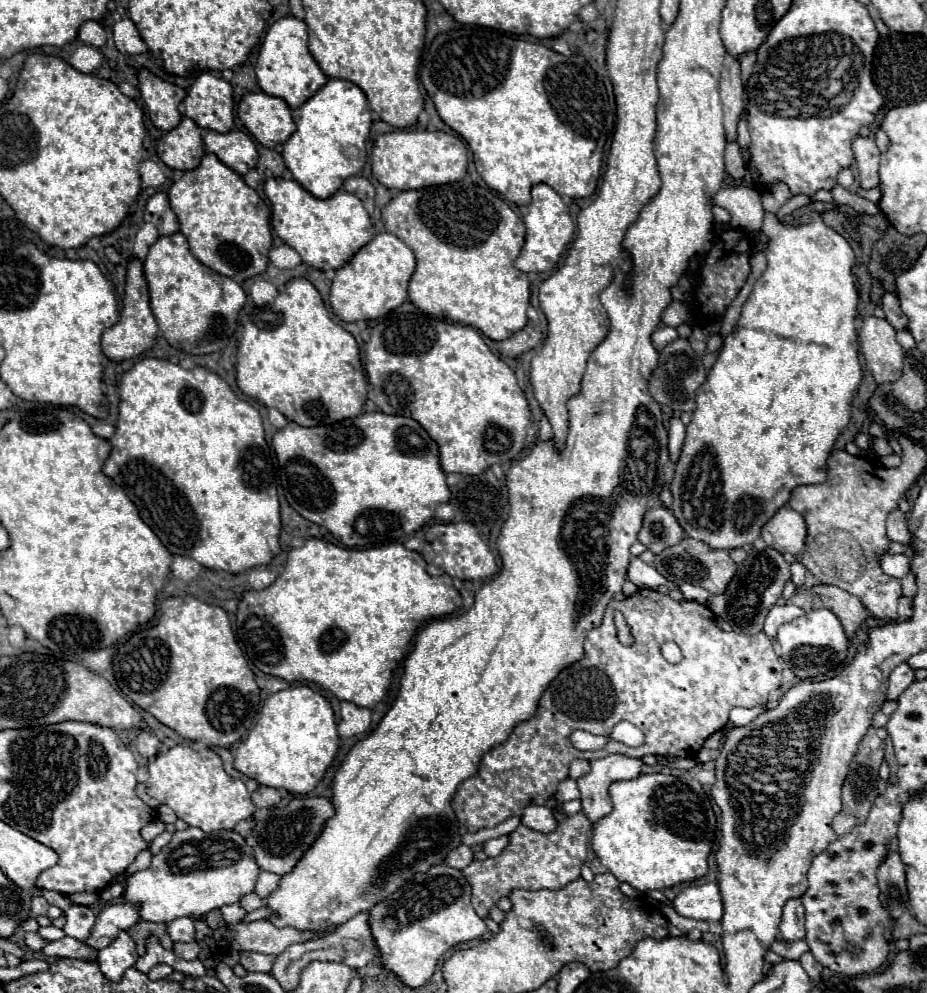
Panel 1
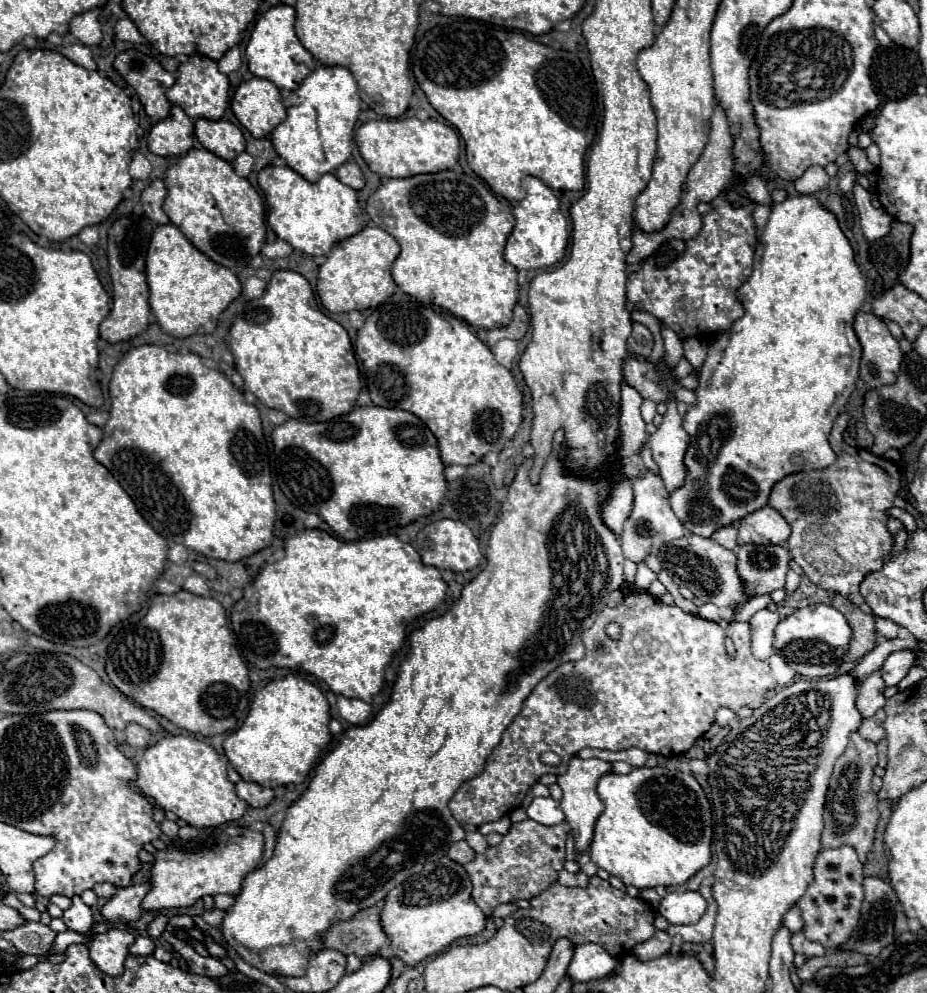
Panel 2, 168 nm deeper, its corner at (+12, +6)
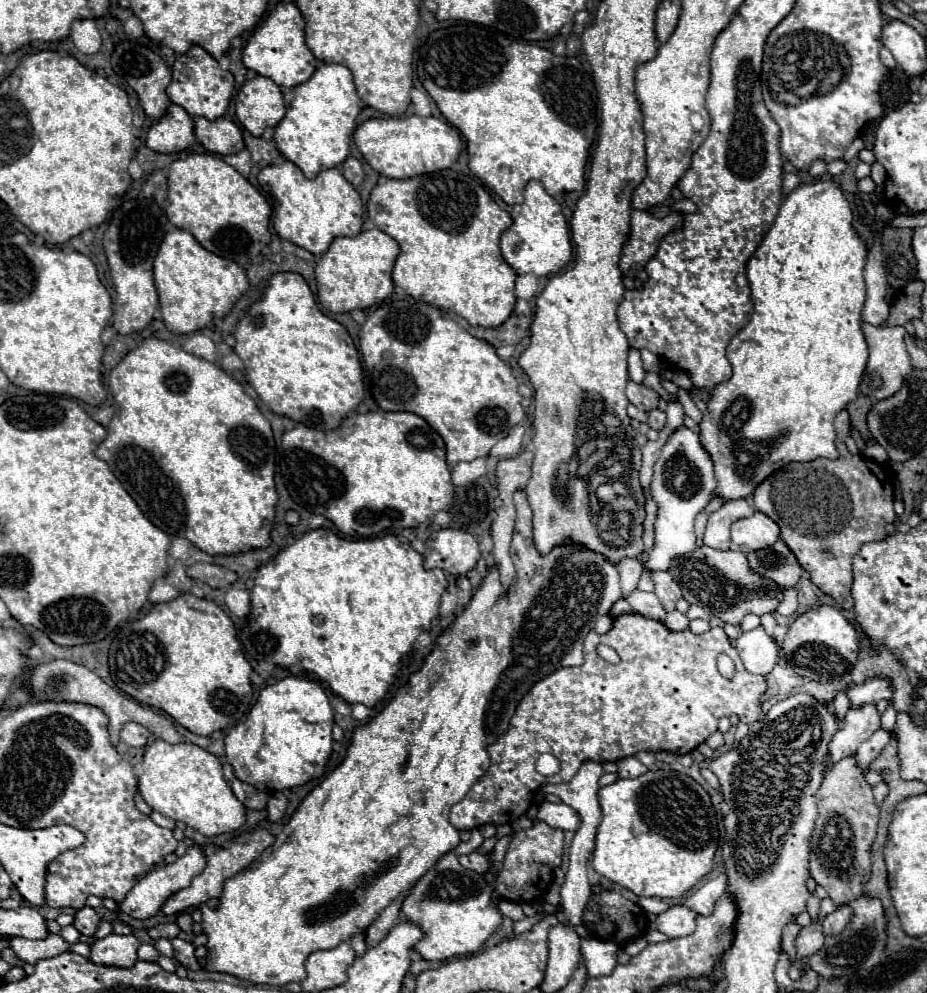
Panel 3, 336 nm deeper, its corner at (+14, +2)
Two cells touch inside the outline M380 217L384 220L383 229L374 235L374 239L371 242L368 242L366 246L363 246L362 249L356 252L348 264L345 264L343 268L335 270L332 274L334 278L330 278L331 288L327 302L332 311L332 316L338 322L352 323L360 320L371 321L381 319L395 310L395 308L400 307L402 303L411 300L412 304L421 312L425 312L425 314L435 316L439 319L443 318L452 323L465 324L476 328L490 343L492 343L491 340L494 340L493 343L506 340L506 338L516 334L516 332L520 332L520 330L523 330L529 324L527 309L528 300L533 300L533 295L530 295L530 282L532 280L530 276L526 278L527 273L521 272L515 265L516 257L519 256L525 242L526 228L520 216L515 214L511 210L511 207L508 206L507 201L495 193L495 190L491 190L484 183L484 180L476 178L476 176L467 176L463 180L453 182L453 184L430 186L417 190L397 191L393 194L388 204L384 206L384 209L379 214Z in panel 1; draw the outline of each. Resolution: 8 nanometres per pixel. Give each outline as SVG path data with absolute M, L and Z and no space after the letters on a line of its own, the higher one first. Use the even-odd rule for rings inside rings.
M467 176L463 180L453 182L453 184L430 186L417 190L397 191L393 194L388 204L384 206L384 209L379 214L379 218L380 217L384 220L383 230L400 238L400 240L412 250L412 253L414 253L416 269L414 274L412 274L412 278L410 278L408 300L411 300L412 304L421 312L425 312L425 314L435 316L439 319L446 319L446 321L451 321L452 323L472 326L476 328L476 330L479 330L481 335L490 343L492 343L491 340L494 340L493 343L506 340L506 338L516 334L516 332L520 332L520 330L523 330L526 325L529 324L527 309L528 300L533 300L533 295L530 295L530 282L532 280L530 276L526 278L527 273L521 272L515 265L516 257L519 256L525 242L526 228L520 216L515 214L513 210L511 210L511 207L508 206L507 201L495 193L495 190L491 190L490 187L484 183L484 180L476 178L476 176Z
M380 230L374 239L363 246L355 256L338 268L330 278L331 288L327 298L332 316L344 322L381 319L408 300L408 286L416 269L412 250L389 232Z

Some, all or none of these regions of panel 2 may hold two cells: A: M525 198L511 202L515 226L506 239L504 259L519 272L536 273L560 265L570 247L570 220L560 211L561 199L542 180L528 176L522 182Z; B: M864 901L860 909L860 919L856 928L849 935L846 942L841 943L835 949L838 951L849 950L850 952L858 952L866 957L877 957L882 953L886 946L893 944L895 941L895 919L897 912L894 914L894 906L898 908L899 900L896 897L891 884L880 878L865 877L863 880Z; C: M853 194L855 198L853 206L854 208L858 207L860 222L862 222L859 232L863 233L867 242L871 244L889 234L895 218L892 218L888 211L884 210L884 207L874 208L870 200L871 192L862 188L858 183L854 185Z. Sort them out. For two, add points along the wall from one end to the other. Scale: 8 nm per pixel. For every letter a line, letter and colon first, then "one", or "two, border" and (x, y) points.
A: one
B: one
C: one

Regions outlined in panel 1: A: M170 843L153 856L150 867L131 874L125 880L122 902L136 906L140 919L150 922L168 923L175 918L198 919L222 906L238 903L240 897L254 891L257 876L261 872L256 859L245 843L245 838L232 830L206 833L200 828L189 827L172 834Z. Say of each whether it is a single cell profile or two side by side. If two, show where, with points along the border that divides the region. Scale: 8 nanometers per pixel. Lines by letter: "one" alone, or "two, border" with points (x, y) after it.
A: one

